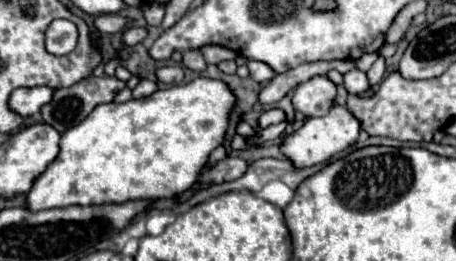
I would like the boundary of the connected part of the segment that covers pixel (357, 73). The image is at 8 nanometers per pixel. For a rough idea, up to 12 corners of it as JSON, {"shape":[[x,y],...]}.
{"shape":[[352,69],[344,75],[344,87],[352,95],[368,91],[366,73]]}

